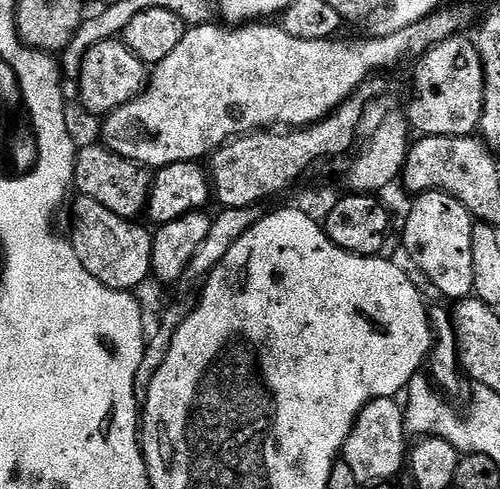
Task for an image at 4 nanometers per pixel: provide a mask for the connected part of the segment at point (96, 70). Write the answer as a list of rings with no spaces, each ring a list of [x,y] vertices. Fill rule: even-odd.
[[[121,38],[102,40],[84,54],[83,67],[76,80],[78,99],[90,115],[105,117],[111,115],[120,105],[128,105],[135,99],[148,82],[148,67],[128,49]]]

